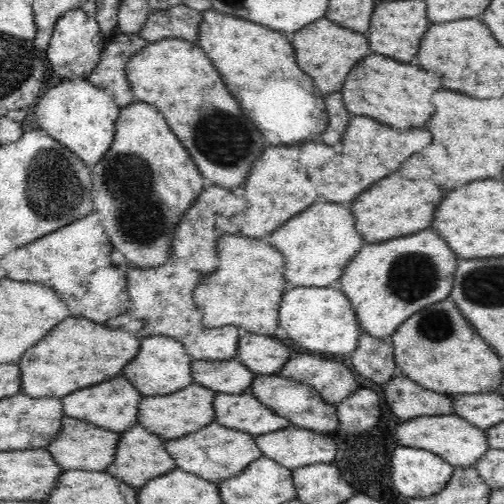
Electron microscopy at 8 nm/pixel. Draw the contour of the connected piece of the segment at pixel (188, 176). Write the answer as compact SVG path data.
M141 101L132 102L129 106L121 108L118 118L116 119L115 127L114 142L110 145L108 152L91 167L93 182L91 197L94 211L98 213L100 224L104 226L106 234L110 236L110 244L114 244L116 250L120 250L120 252L128 258L128 262L130 262L132 266L138 266L138 268L154 268L154 266L160 266L160 262L162 262L163 265L169 261L171 257L171 248L173 247L171 246L171 242L173 241L174 231L177 229L176 225L181 219L181 216L188 212L188 210L194 206L194 202L200 198L199 196L204 188L204 182L202 181L203 176L198 170L196 163L190 158L190 153L186 150L186 147L182 145L178 137L176 137L176 134L172 132L167 120L164 118L164 115L158 111L158 108Z

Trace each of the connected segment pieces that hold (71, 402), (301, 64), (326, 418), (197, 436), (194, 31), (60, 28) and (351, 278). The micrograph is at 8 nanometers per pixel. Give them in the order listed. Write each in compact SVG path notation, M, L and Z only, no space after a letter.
M121 374L106 379L96 386L84 387L63 396L62 406L66 416L78 420L86 420L98 428L110 429L121 433L137 424L138 402L142 398L137 388Z
M326 16L294 32L291 43L298 67L314 79L318 94L340 92L354 65L372 52L363 33L336 24Z
M277 374L257 375L249 386L249 392L268 408L278 413L278 416L286 417L290 424L296 427L330 434L338 431L339 420L335 405L322 400L318 391L315 391L309 384L282 378Z
M214 422L189 435L167 440L163 445L174 460L176 469L191 472L215 483L239 475L254 459L263 456L256 444L255 435Z
M183 2L171 9L149 9L145 25L137 35L149 43L168 37L196 43L202 17L203 11L190 8Z
M74 7L64 12L56 21L44 57L62 81L86 79L86 76L90 76L90 70L96 68L95 64L98 64L106 40L107 38L101 33L97 20L89 16L88 13L86 14L81 7Z
M431 228L422 229L380 243L364 243L344 267L335 287L348 297L362 332L371 334L376 338L388 338L397 331L400 324L421 308L449 298L457 260L457 254L447 246L446 241L441 236L438 236Z

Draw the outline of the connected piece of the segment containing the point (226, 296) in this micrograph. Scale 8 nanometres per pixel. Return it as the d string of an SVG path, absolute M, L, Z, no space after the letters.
M221 236L217 238L217 255L219 260L217 270L202 277L199 285L193 290L193 302L202 313L203 324L212 328L238 327L243 332L273 337L279 326L279 304L283 292L292 288L292 284L281 273L284 270L282 253L272 248L265 239Z

